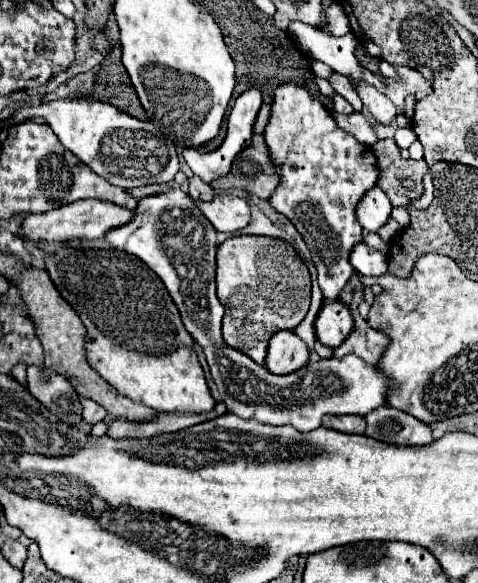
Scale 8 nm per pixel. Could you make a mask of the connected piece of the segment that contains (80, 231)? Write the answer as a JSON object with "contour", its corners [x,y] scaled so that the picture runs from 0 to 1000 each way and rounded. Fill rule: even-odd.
{"contour":[[[172,341],[163,348],[146,348],[138,355],[121,355],[121,362],[100,362],[100,369],[59,369],[46,379],[46,407],[63,410],[71,420],[96,420],[96,417],[130,417],[151,407],[167,410],[213,410],[222,396],[238,389],[255,389],[272,383],[285,372],[285,362],[264,358],[243,348],[205,345],[205,341]]]}

